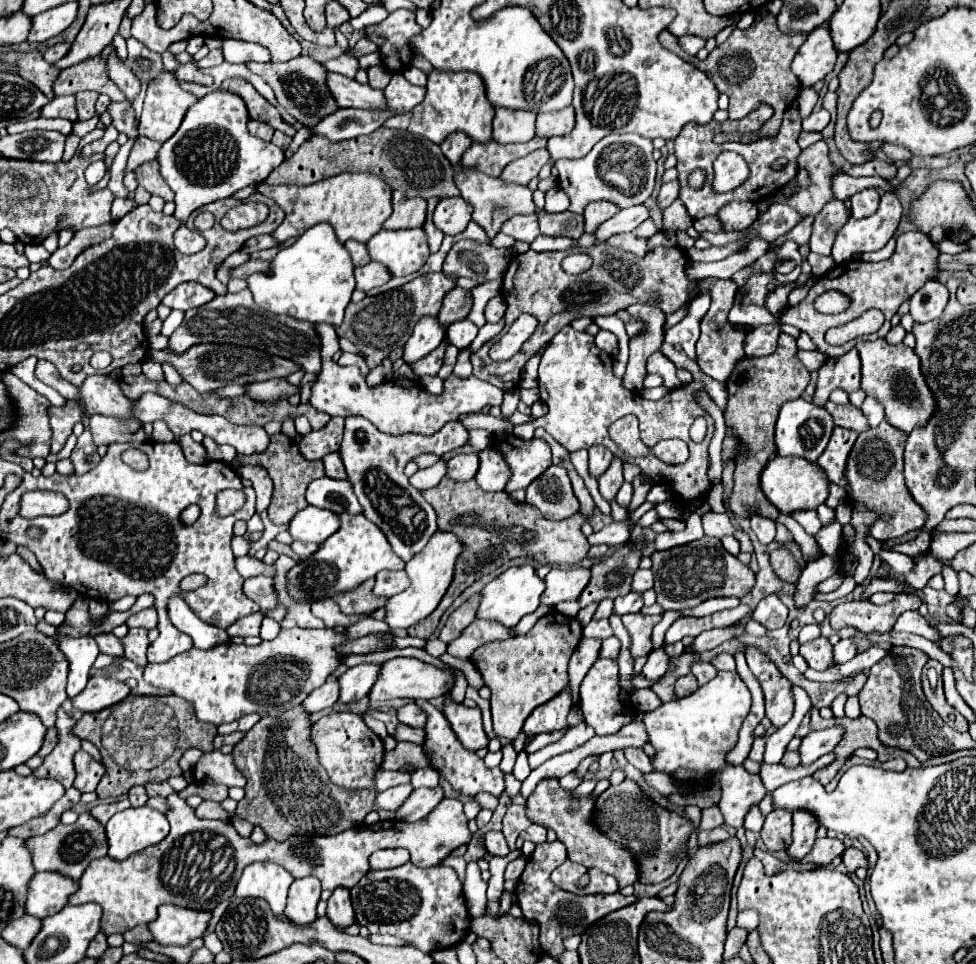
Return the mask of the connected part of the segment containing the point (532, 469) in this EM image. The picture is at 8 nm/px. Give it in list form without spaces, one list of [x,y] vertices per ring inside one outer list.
[[[500,433],[494,435],[494,445],[500,445],[498,449],[500,453],[504,453],[510,467],[510,479],[508,485],[504,487],[506,493],[512,493],[516,489],[526,489],[526,485],[532,479],[540,477],[552,465],[550,445],[540,437],[522,441],[508,433]]]

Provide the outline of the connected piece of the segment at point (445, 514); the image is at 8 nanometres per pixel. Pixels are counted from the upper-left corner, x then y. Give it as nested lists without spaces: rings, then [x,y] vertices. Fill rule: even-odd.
[[[444,477],[436,487],[422,491],[422,497],[434,507],[438,515],[438,529],[452,531],[462,541],[464,553],[460,553],[460,557],[456,559],[454,581],[448,587],[446,595],[442,597],[438,609],[428,619],[408,629],[408,635],[428,639],[436,631],[442,613],[466,587],[470,587],[482,575],[500,569],[510,559],[532,557],[540,565],[578,565],[590,549],[588,539],[580,531],[580,527],[586,523],[586,517],[582,513],[574,513],[564,521],[548,521],[540,515],[536,507],[528,503],[514,503],[504,491],[500,493],[482,491],[474,479],[456,483]],[[504,527],[524,527],[524,529],[504,529]]]

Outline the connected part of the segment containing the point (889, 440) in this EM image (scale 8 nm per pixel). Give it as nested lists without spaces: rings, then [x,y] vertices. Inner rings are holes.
[[[884,421],[882,425],[860,433],[848,455],[844,477],[850,487],[852,501],[862,503],[866,509],[872,509],[878,515],[876,523],[872,523],[870,529],[870,533],[878,541],[900,537],[910,529],[920,529],[926,521],[924,511],[916,501],[912,501],[904,483],[904,475],[902,475],[904,443],[906,443],[906,435]]]

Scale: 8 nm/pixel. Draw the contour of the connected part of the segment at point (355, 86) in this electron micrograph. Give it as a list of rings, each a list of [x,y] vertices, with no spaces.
[[[328,71],[326,73],[326,85],[340,107],[382,109],[386,105],[382,91],[376,91],[370,85],[360,85],[354,79],[348,79],[344,75]]]

